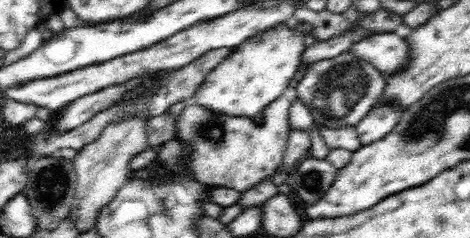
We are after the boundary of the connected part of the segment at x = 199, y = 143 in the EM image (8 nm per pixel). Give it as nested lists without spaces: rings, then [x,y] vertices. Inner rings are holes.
[[[302,62],[300,69],[291,79],[291,83],[282,95],[268,104],[257,116],[230,116],[222,112],[213,112],[202,104],[186,103],[180,114],[172,118],[173,139],[183,143],[187,154],[180,154],[183,159],[175,166],[162,166],[154,162],[148,171],[148,177],[157,179],[157,183],[166,183],[174,175],[185,175],[202,185],[214,188],[228,188],[236,191],[248,191],[276,172],[283,161],[287,146],[290,124],[290,107],[297,100],[296,87],[304,79],[310,63]]]

